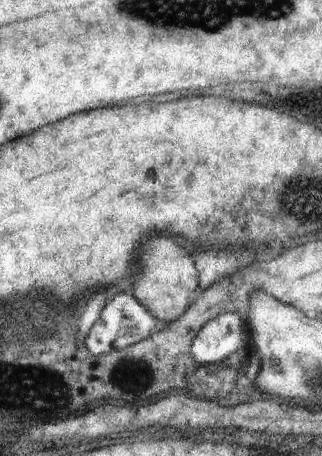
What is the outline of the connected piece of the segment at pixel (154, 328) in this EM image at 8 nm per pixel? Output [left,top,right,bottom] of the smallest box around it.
[85,294,161,357]

